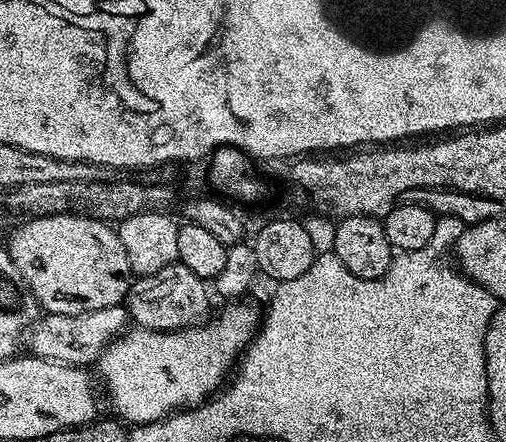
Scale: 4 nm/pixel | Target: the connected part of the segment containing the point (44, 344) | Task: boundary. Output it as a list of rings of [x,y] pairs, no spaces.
[[[124,304],[106,306],[102,310],[90,310],[82,314],[44,314],[32,325],[26,336],[27,351],[34,356],[41,356],[47,360],[56,360],[59,364],[75,364],[88,366],[99,360],[100,353],[118,336],[124,335],[129,327],[130,317]]]

